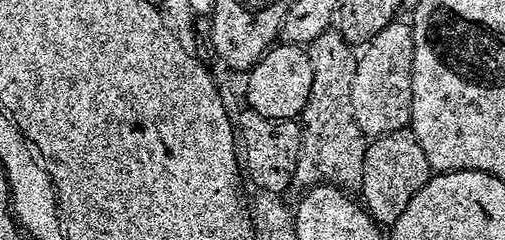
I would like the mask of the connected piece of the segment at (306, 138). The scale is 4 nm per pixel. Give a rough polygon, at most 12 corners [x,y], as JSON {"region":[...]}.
{"region":[[334,26],[311,42],[294,184],[361,189],[358,56]]}

